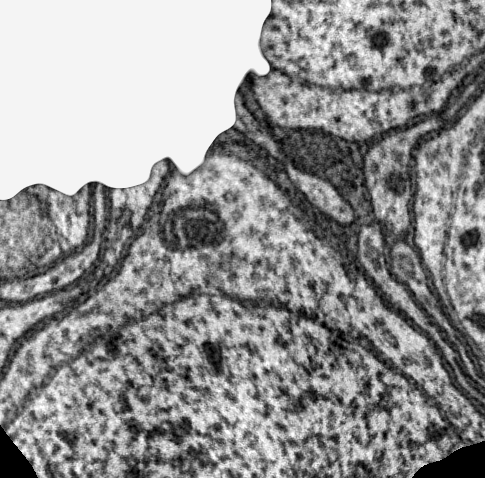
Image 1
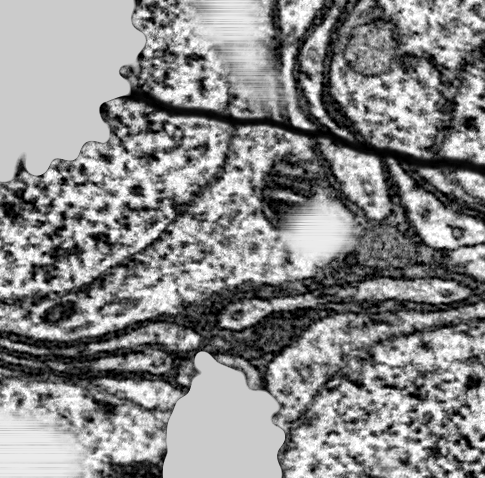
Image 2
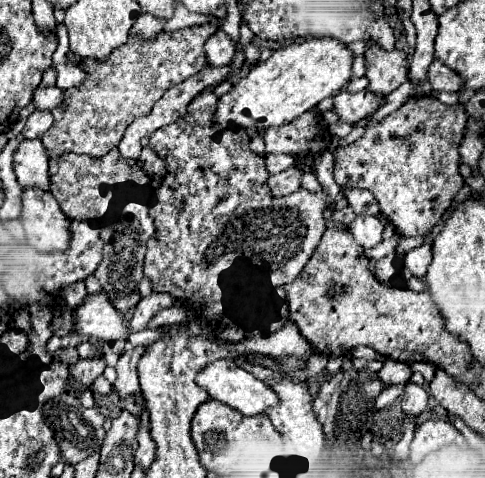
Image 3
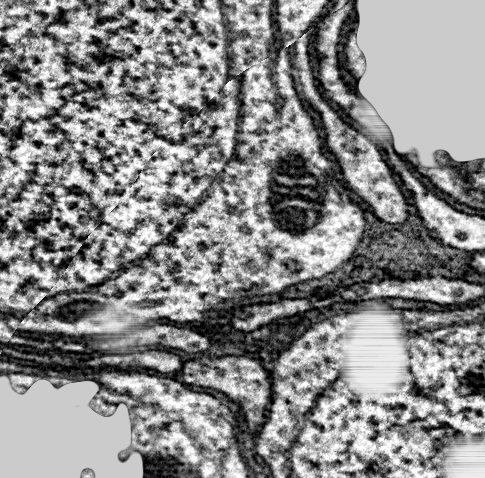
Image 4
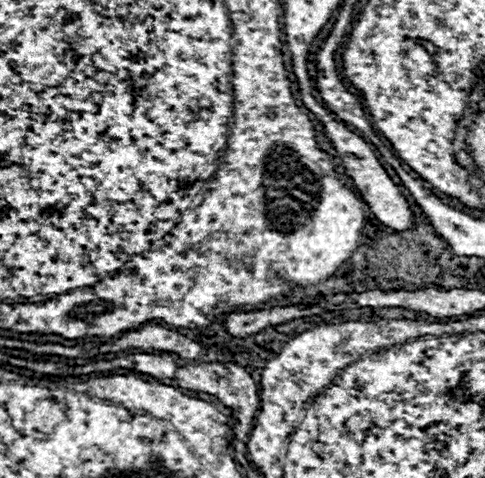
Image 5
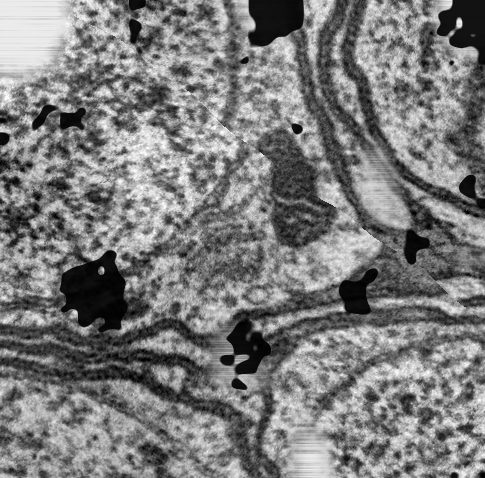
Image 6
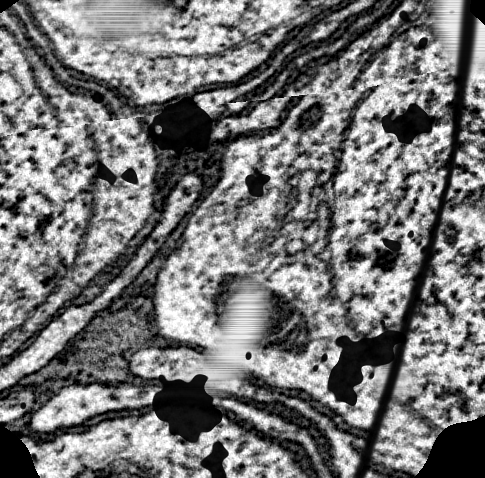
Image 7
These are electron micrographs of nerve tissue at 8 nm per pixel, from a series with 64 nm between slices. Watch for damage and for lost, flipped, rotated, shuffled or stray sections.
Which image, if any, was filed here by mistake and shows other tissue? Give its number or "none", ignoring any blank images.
3

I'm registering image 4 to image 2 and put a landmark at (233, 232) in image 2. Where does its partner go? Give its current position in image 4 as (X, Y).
(237, 236)

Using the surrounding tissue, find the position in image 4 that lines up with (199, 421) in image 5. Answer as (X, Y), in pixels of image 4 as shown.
(206, 413)

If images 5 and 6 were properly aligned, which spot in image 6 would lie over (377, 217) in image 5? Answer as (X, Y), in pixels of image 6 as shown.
(365, 217)

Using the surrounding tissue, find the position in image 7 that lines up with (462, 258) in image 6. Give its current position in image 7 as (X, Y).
(76, 363)

